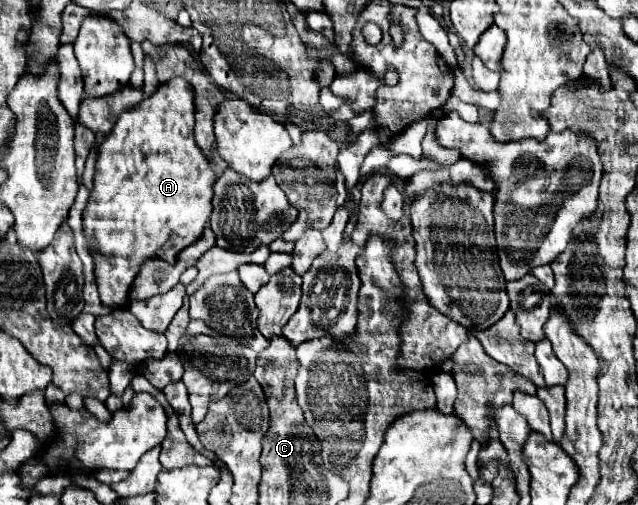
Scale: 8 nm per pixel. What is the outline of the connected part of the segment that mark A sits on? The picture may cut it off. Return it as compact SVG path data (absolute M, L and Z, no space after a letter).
M174 78L168 84L162 84L152 96L144 98L134 110L120 114L114 130L106 134L98 146L94 190L90 192L88 206L82 214L82 226L88 234L92 252L106 258L106 262L96 262L94 266L96 286L104 306L118 308L128 302L128 290L146 260L160 258L164 262L176 262L178 252L202 236L212 214L214 172L212 164L198 152L192 128L194 92L182 78Z

